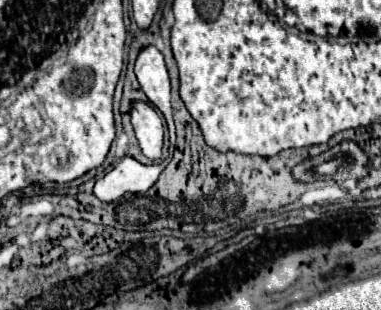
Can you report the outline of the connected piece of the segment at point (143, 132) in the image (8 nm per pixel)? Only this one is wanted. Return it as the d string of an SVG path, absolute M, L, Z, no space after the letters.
M134 103L132 105L132 125L136 131L138 143L142 147L142 153L152 161L160 159L164 127L162 127L158 113L148 103Z

